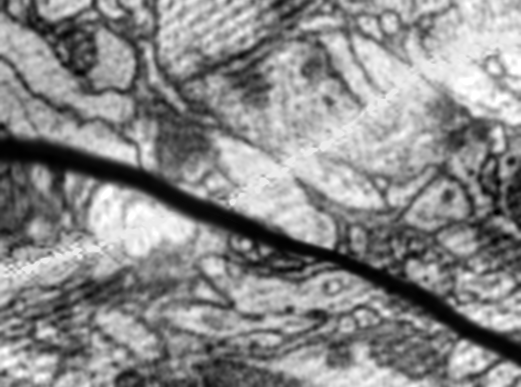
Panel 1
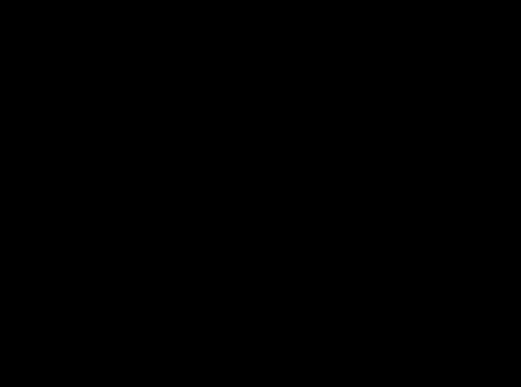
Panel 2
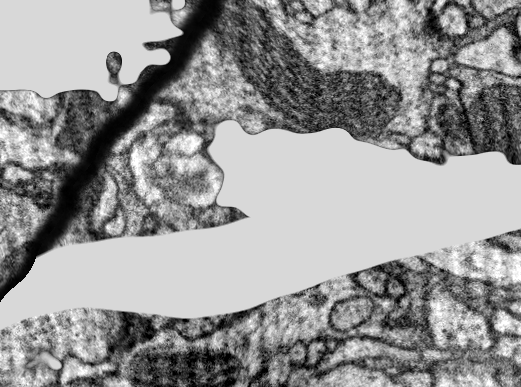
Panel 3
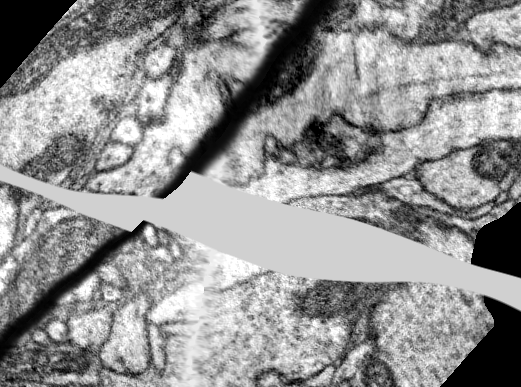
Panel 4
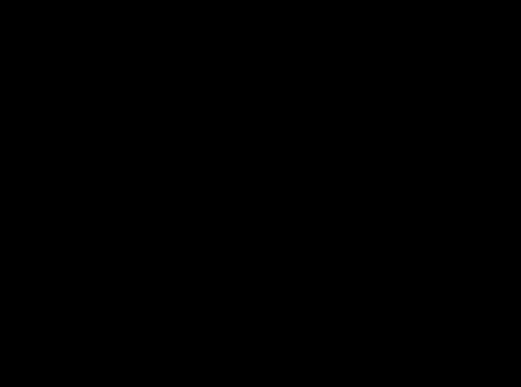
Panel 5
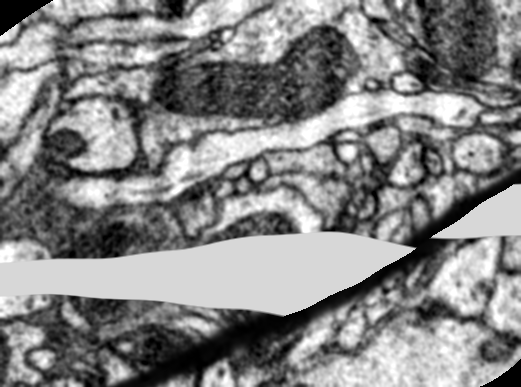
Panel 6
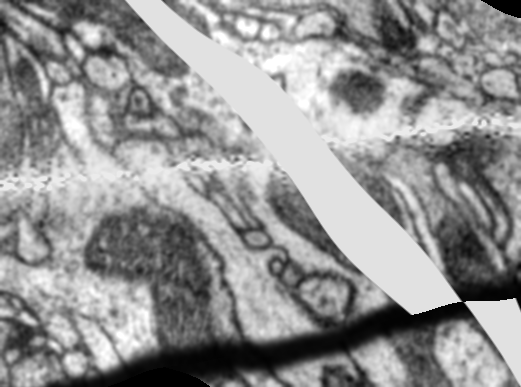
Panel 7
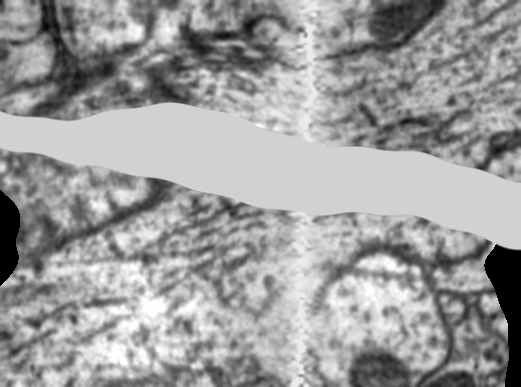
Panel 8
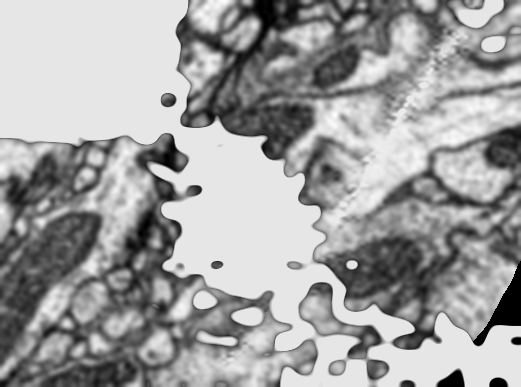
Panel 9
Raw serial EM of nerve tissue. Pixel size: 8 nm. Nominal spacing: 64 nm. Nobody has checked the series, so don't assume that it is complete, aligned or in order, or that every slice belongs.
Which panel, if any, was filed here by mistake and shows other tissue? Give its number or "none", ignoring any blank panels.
8

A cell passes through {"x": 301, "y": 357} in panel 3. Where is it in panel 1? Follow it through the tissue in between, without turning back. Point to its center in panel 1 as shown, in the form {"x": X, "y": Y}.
{"x": 347, "y": 326}

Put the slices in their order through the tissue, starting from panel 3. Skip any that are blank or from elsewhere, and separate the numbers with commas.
3, 6, 7, 9, 4, 1

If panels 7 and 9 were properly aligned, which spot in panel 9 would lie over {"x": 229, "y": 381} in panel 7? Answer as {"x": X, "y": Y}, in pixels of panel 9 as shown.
{"x": 489, "y": 248}

